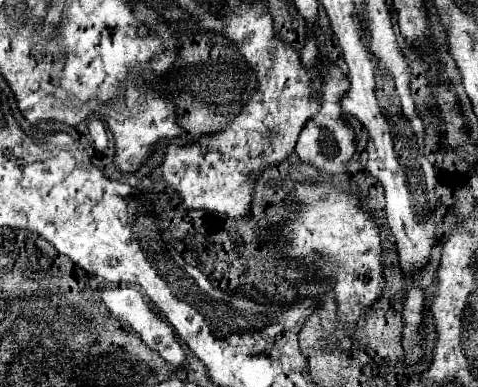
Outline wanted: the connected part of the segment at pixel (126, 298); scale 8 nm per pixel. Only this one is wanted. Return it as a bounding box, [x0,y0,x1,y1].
[97,287,187,365]

